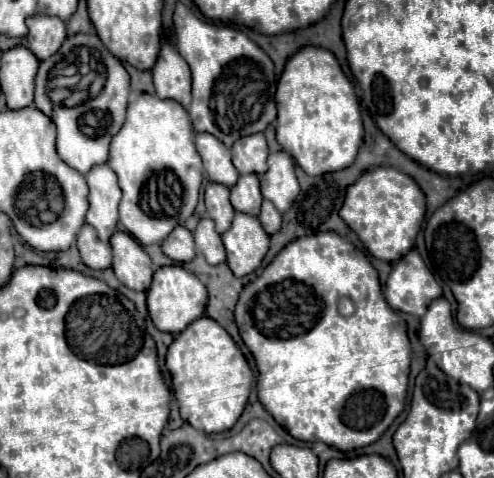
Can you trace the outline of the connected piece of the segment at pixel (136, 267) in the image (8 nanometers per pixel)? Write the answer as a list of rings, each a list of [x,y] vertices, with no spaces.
[[[115,231],[111,237],[113,271],[117,279],[135,291],[147,291],[153,277],[153,261],[143,247],[127,233]]]

